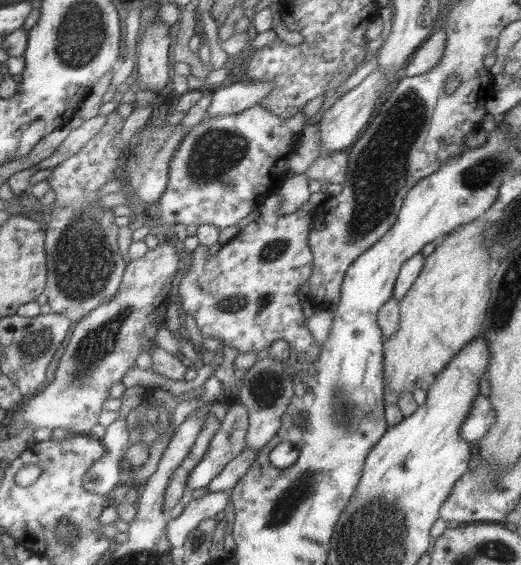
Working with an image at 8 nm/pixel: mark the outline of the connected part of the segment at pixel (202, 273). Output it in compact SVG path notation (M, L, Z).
M278 194L269 195L258 208L259 217L254 221L251 221L251 223L247 223L243 229L239 230L238 233L233 236L233 238L221 245L215 253L209 254L207 247L197 245L197 247L190 253L191 263L189 265L189 271L183 273L181 278L177 281L179 282L179 287L177 287L176 301L179 304L181 312L193 317L201 335L211 337L212 339L219 339L222 345L236 348L240 353L256 354L261 351L261 349L269 347L273 341L283 340L297 351L296 355L301 361L310 363L317 359L320 345L315 344L315 338L313 338L313 336L309 334L309 331L307 331L307 328L305 328L305 317L301 312L301 303L297 297L297 287L308 282L308 278L311 276L311 271L313 270L313 256L311 255L311 250L309 250L309 244L307 244L309 228L312 224L313 217L311 211L307 212L302 211L301 209L297 209L297 211L293 211L288 215L280 215L278 213L278 206L280 203L282 202L280 201L280 196Z

